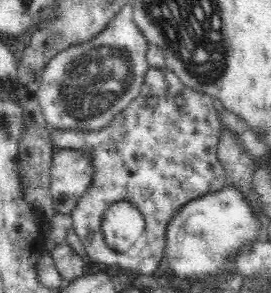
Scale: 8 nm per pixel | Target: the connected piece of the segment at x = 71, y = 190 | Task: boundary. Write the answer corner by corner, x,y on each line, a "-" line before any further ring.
93,147
56,150
51,165
51,192
57,213
70,214
96,179

